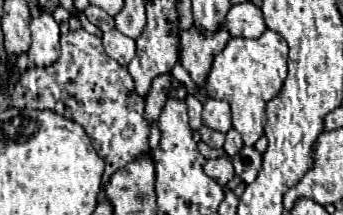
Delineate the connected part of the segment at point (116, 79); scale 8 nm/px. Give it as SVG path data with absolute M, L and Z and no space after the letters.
M79 30L61 34L61 56L51 66L31 66L17 82L25 108L53 110L79 126L89 134L91 144L99 158L105 160L103 184L111 176L137 160L149 150L149 126L143 122L145 100L135 92L135 82L125 66L107 58L101 38Z

